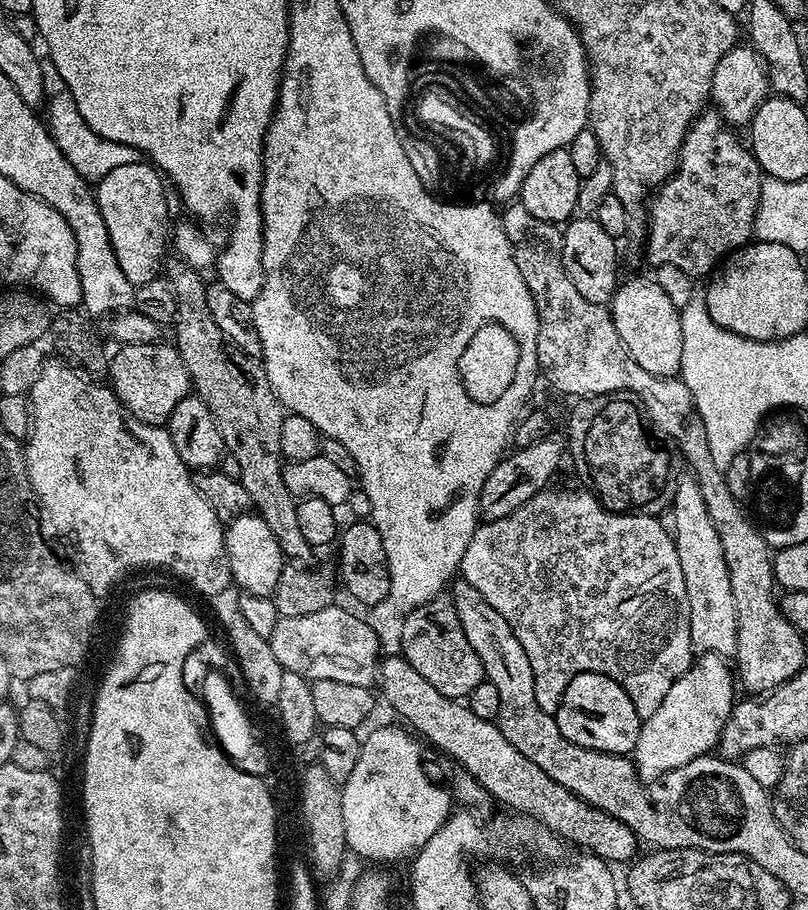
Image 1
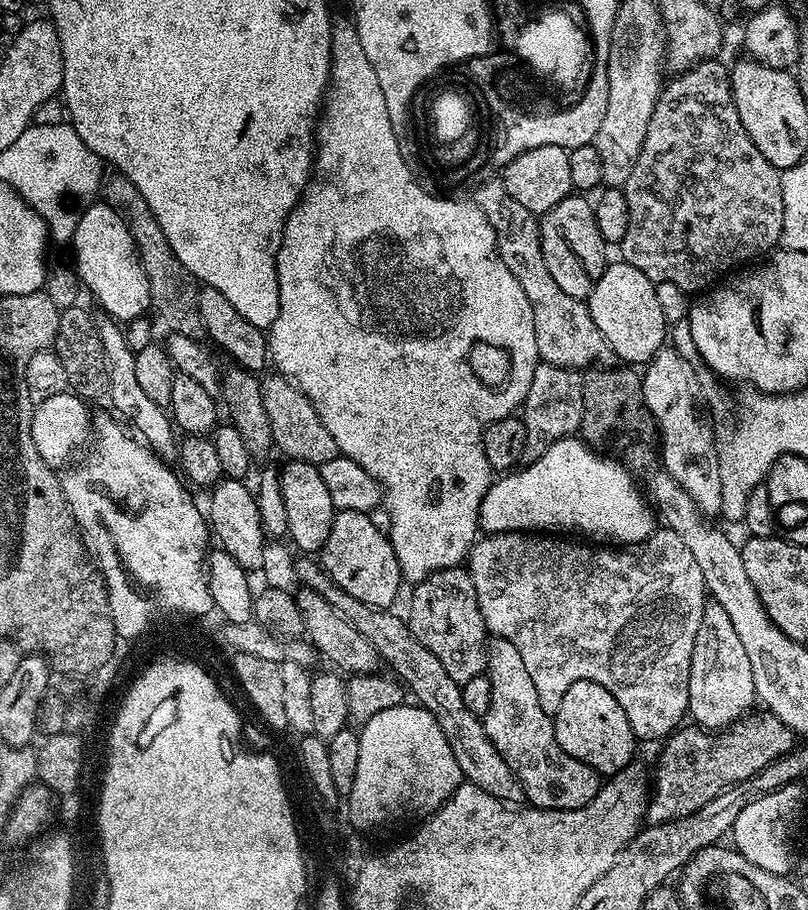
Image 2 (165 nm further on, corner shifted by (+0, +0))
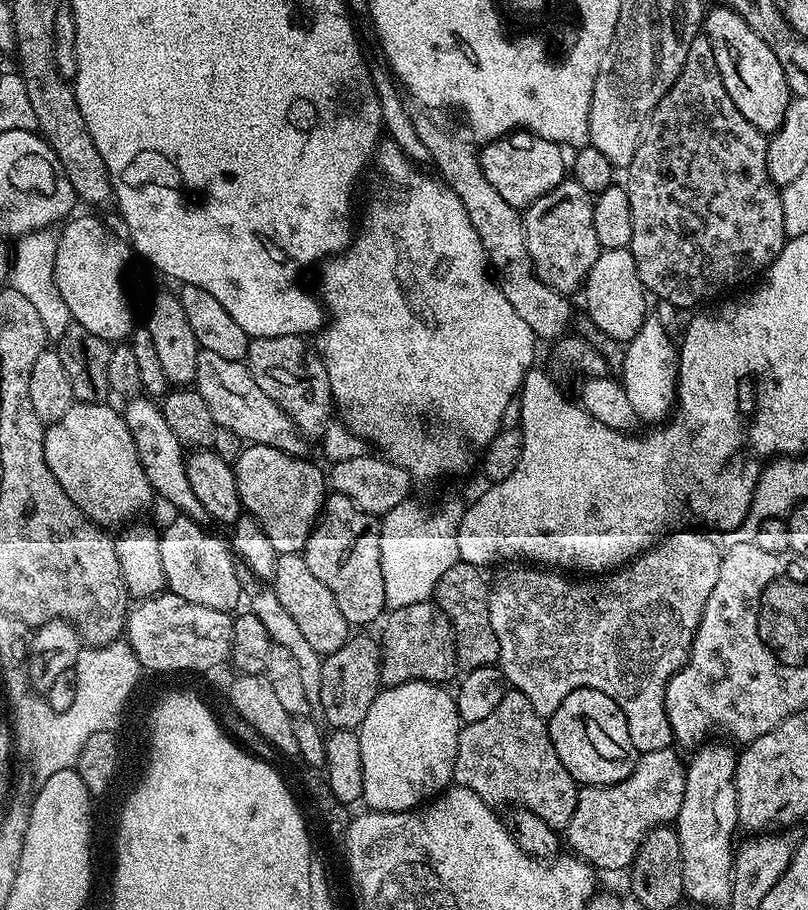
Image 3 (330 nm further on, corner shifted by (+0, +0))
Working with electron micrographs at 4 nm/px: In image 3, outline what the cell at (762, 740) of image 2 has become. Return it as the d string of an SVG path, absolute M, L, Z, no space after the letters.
M675 747L650 750L637 759L634 770L622 782L581 787L576 794L574 818L570 818L566 829L567 847L569 844L572 847L569 849L575 855L601 873L616 872L619 868L631 869L632 860L638 854L646 833L661 826L671 825L678 810L682 810L682 798L686 794L686 764L684 760L680 761L679 754L681 755Z

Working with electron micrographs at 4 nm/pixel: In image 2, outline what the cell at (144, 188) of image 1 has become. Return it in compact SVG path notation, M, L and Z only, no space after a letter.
M102 200L88 205L79 218L72 239L76 258L76 276L92 292L111 319L122 324L145 315L151 307L150 284L142 268L136 243L130 237L125 220Z

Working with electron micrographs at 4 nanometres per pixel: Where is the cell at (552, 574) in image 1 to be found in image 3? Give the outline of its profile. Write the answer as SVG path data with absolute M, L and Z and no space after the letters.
M673 531L664 537L647 552L635 557L627 566L607 573L603 578L572 578L567 580L567 575L556 570L545 570L540 566L512 566L509 572L504 572L495 581L491 581L488 590L488 605L490 606L490 626L494 626L494 634L498 638L500 647L500 659L498 667L504 674L505 681L515 691L526 694L539 716L550 717L558 706L562 706L562 698L574 690L589 688L590 690L602 690L610 698L620 703L626 714L626 726L630 726L630 742L634 742L637 753L643 754L650 750L662 750L673 747L674 741L670 730L670 718L666 718L666 688L675 672L683 668L692 649L692 639L698 630L698 622L702 618L702 610L706 610L706 598L714 591L718 583L718 570L722 555L721 545L707 531L704 532L680 532Z

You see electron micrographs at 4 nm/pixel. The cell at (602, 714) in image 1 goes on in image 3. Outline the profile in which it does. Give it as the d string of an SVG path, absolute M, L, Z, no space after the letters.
M574 690L562 698L562 706L554 710L554 714L547 717L548 733L550 742L566 770L576 779L577 785L591 786L593 784L617 784L622 782L634 770L638 753L634 742L630 742L630 726L626 726L626 714L620 707L620 703L606 694L602 690Z

